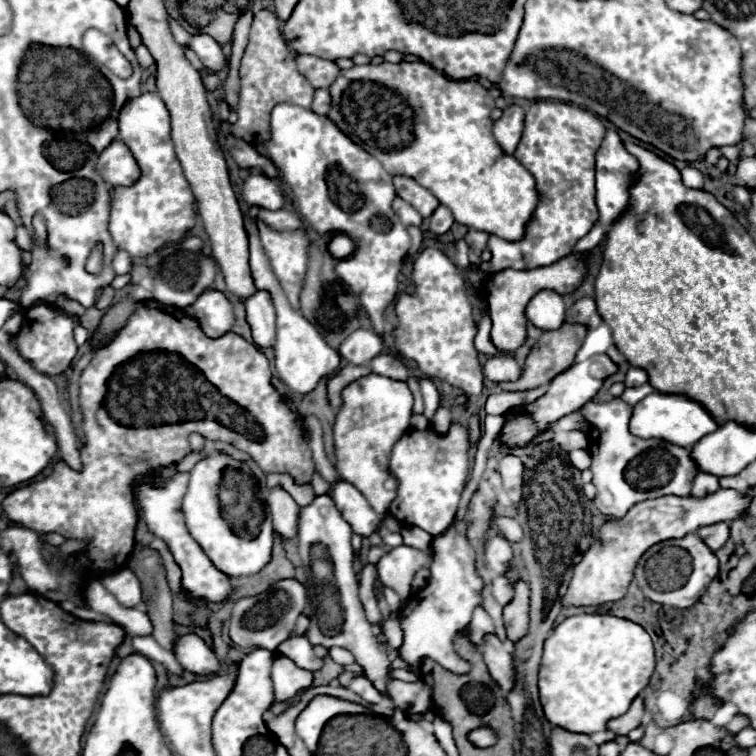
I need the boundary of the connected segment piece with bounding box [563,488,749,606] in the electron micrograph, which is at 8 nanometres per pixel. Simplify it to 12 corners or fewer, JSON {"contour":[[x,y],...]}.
{"contour":[[661,496],[601,526],[563,602],[621,600],[653,544],[733,520],[749,496]]}

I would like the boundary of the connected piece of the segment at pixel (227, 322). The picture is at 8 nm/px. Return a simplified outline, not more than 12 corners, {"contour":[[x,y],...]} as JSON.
{"contour":[[221,292],[197,298],[195,320],[207,336],[231,332],[233,306]]}

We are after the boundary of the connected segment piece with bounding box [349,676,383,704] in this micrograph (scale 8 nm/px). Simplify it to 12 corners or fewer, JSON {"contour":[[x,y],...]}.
{"contour":[[355,676],[349,688],[369,704],[377,704],[383,696],[365,676]]}

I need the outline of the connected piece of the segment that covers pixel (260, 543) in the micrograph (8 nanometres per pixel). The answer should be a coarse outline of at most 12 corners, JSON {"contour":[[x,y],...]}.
{"contour":[[211,454],[191,470],[183,498],[189,534],[223,574],[253,576],[271,560],[269,516],[253,540],[231,530],[217,496],[223,468]]}

